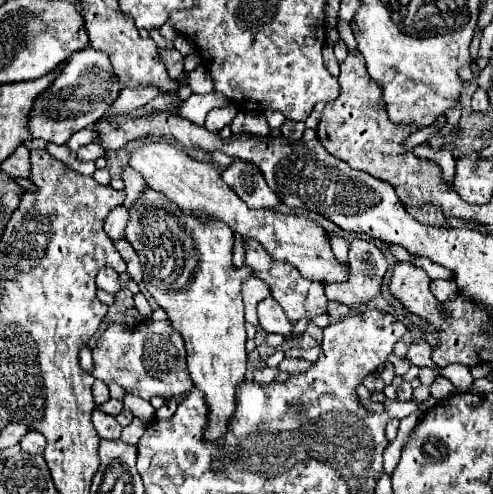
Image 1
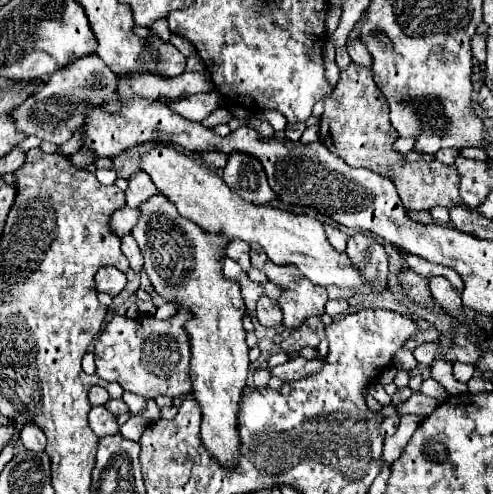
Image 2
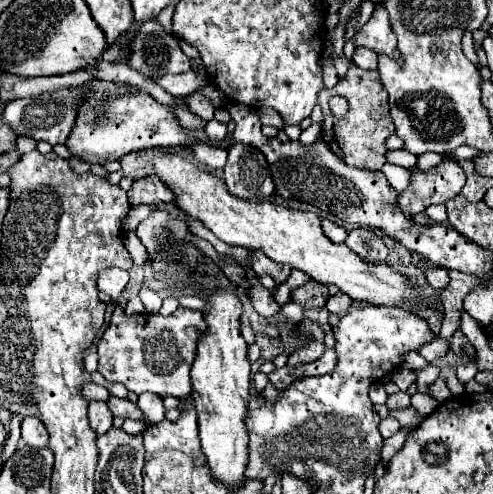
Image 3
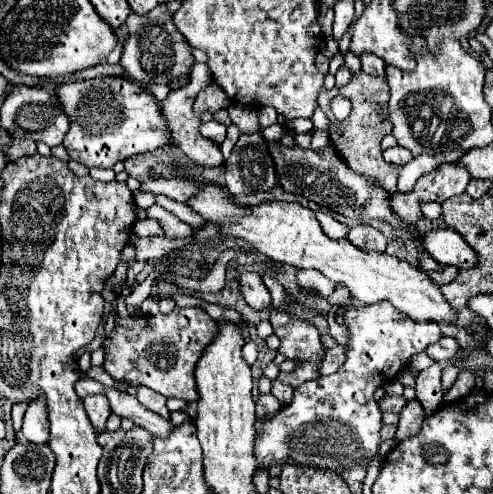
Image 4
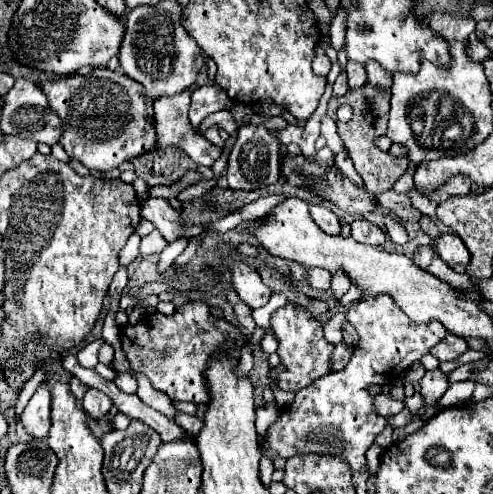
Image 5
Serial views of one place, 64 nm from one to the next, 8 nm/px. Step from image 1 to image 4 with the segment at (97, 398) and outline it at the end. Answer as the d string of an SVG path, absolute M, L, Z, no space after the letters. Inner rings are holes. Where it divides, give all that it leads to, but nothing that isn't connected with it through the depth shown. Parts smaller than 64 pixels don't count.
M78 380L74 384L74 388L76 388L76 394L80 398L86 398L88 394L104 394L104 388L94 380Z

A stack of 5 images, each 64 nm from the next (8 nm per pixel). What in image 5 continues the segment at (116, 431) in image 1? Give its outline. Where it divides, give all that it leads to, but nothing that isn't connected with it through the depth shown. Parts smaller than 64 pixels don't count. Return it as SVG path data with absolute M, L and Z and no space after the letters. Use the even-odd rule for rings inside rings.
M88 388L86 394L84 394L82 404L84 404L86 414L90 414L92 418L100 418L110 410L112 400L108 400L108 396L104 392L100 392L96 388Z

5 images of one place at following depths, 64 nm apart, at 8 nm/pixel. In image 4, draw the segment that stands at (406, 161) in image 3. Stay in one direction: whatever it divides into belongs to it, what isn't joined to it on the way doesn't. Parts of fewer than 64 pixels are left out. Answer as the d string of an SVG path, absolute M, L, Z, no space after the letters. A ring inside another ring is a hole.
M400 145L385 150L383 156L387 162L398 165L405 165L413 159L412 153Z

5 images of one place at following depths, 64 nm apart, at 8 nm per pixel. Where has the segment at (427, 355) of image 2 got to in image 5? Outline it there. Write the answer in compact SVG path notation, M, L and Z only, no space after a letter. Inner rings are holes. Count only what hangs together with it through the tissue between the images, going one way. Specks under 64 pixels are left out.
M448 334L446 340L442 340L440 344L436 344L436 348L432 348L432 354L440 362L446 362L446 360L458 360L466 350L468 350L468 342L464 338Z

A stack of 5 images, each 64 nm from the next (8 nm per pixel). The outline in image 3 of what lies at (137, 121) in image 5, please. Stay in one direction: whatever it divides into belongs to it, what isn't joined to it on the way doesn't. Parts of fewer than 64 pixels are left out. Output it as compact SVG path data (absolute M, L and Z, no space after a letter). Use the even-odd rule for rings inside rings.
M94 80L86 92L86 96L82 98L82 102L78 104L76 110L76 124L66 140L66 148L70 150L72 156L88 162L88 164L106 164L112 160L120 160L122 156L130 154L130 152L138 152L138 150L146 150L146 148L174 148L174 146L186 146L192 144L196 140L208 142L208 144L216 144L210 142L202 130L196 132L184 132L184 128L178 126L178 120L174 118L170 106L162 106L160 102L156 102L148 92L142 92L134 86L128 84L116 84L116 82L106 82L106 80Z

